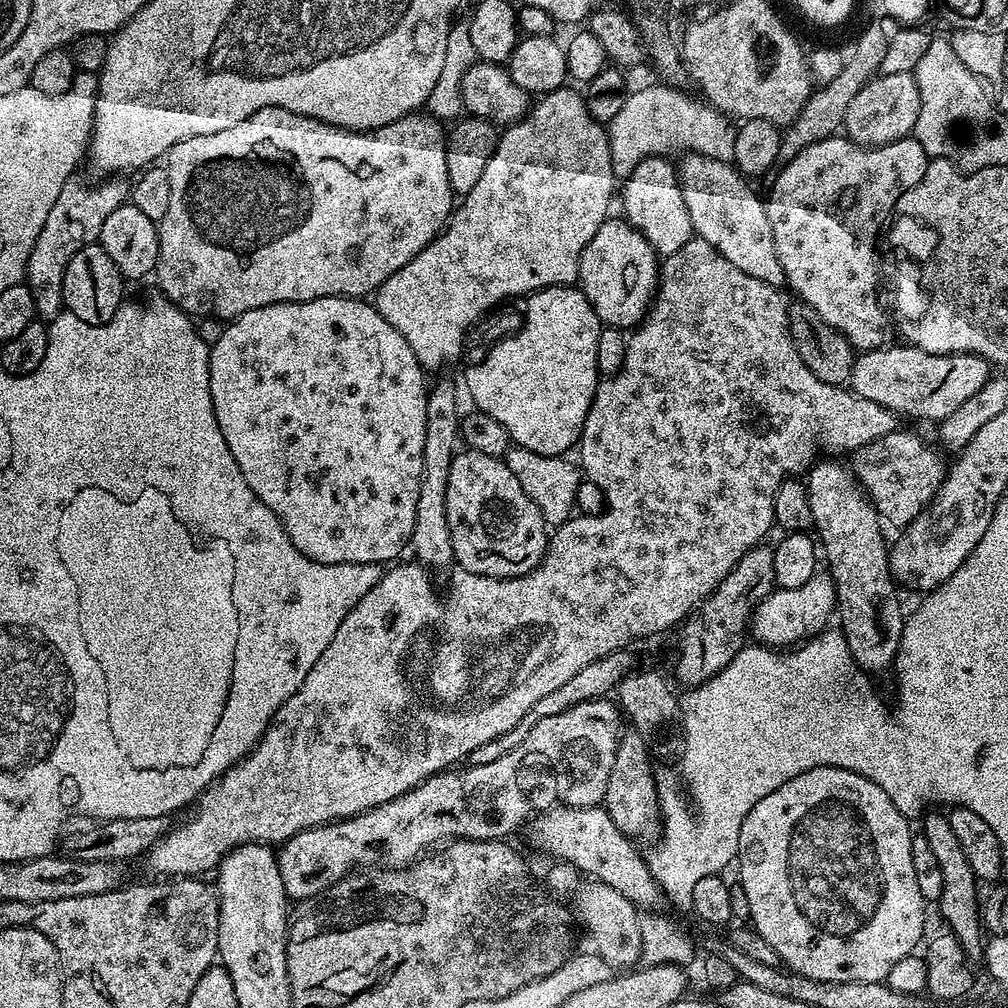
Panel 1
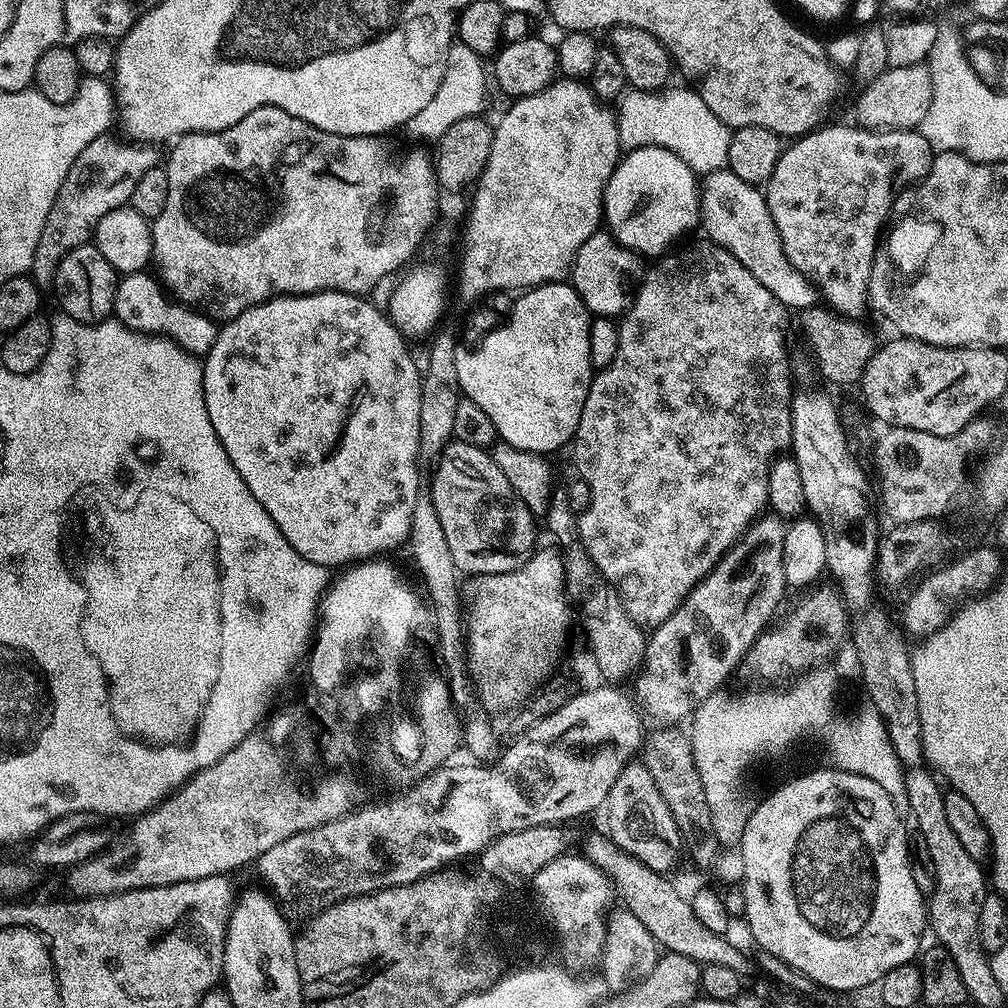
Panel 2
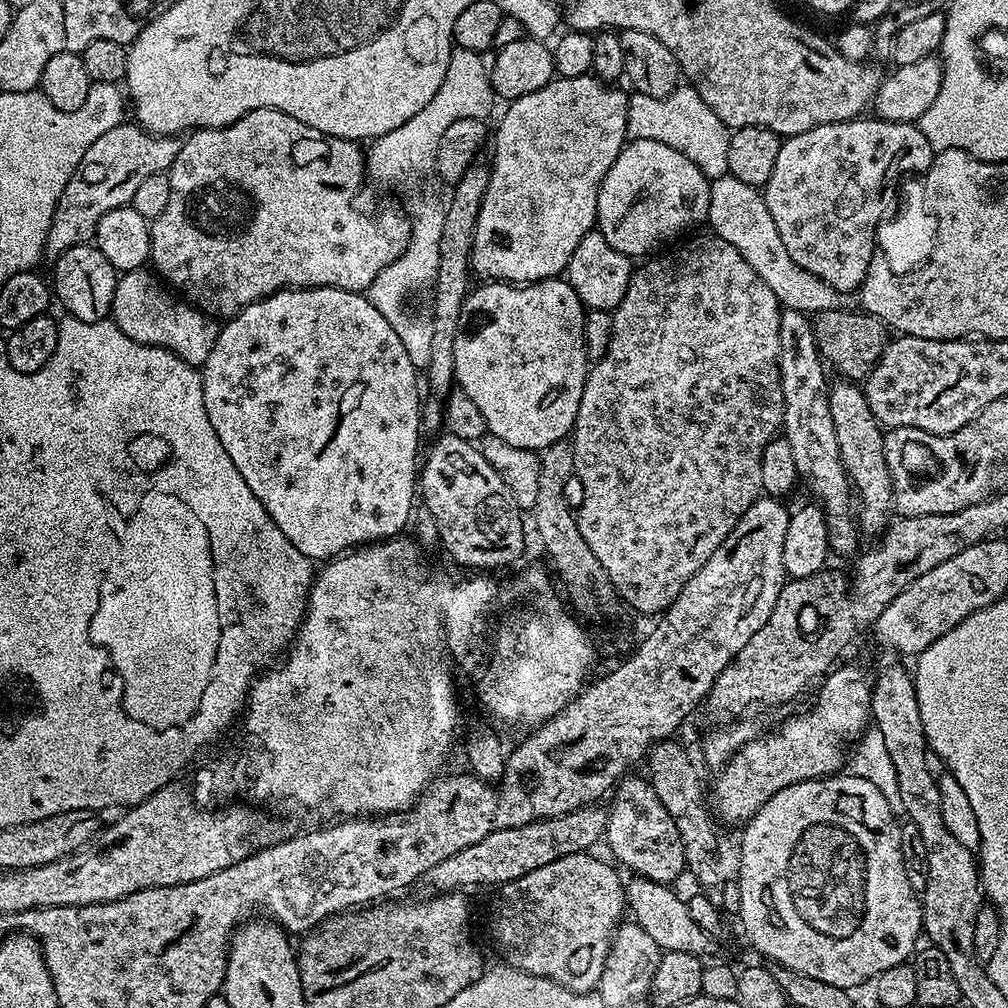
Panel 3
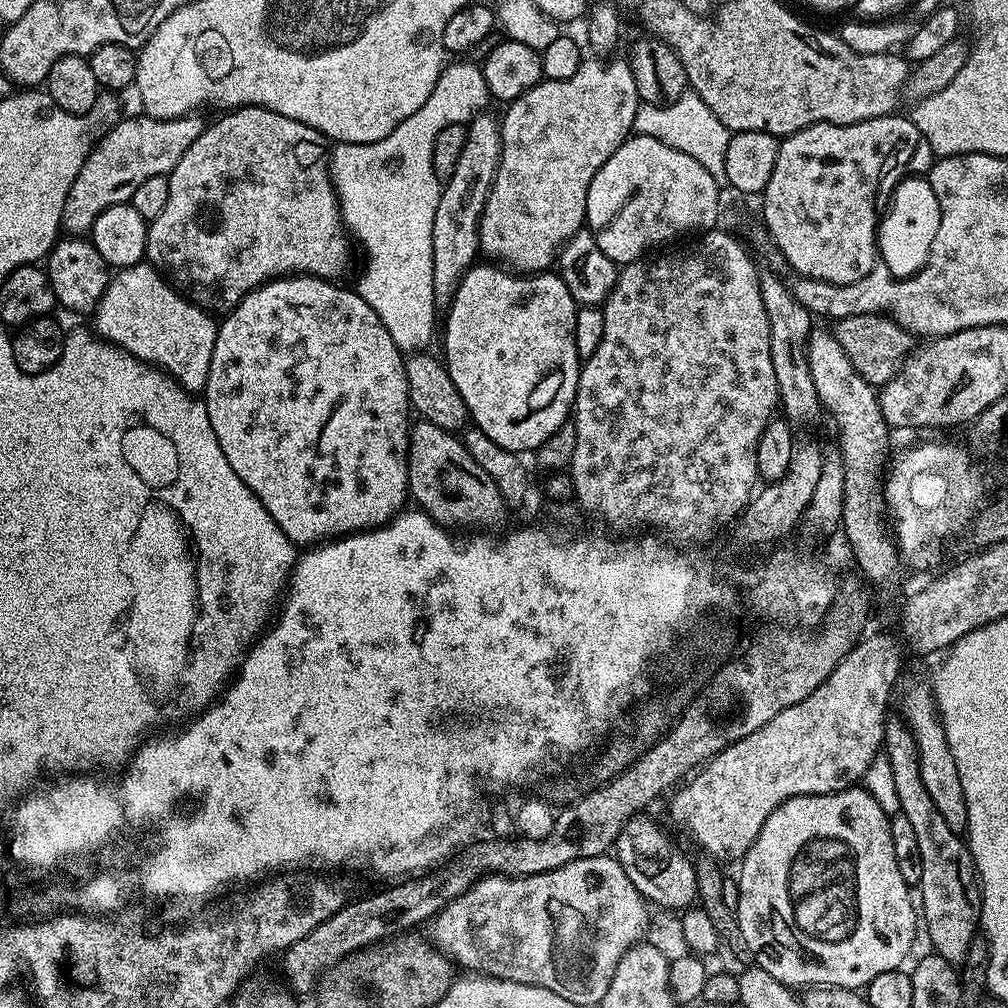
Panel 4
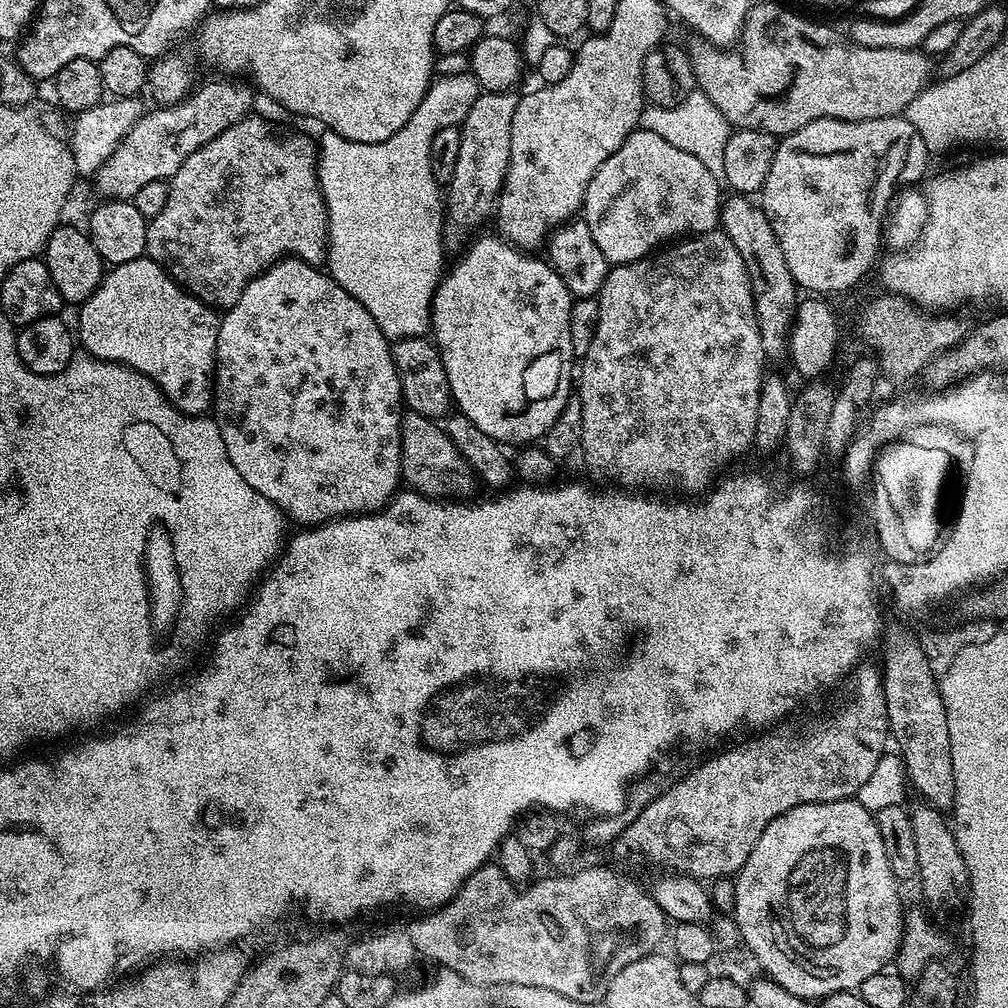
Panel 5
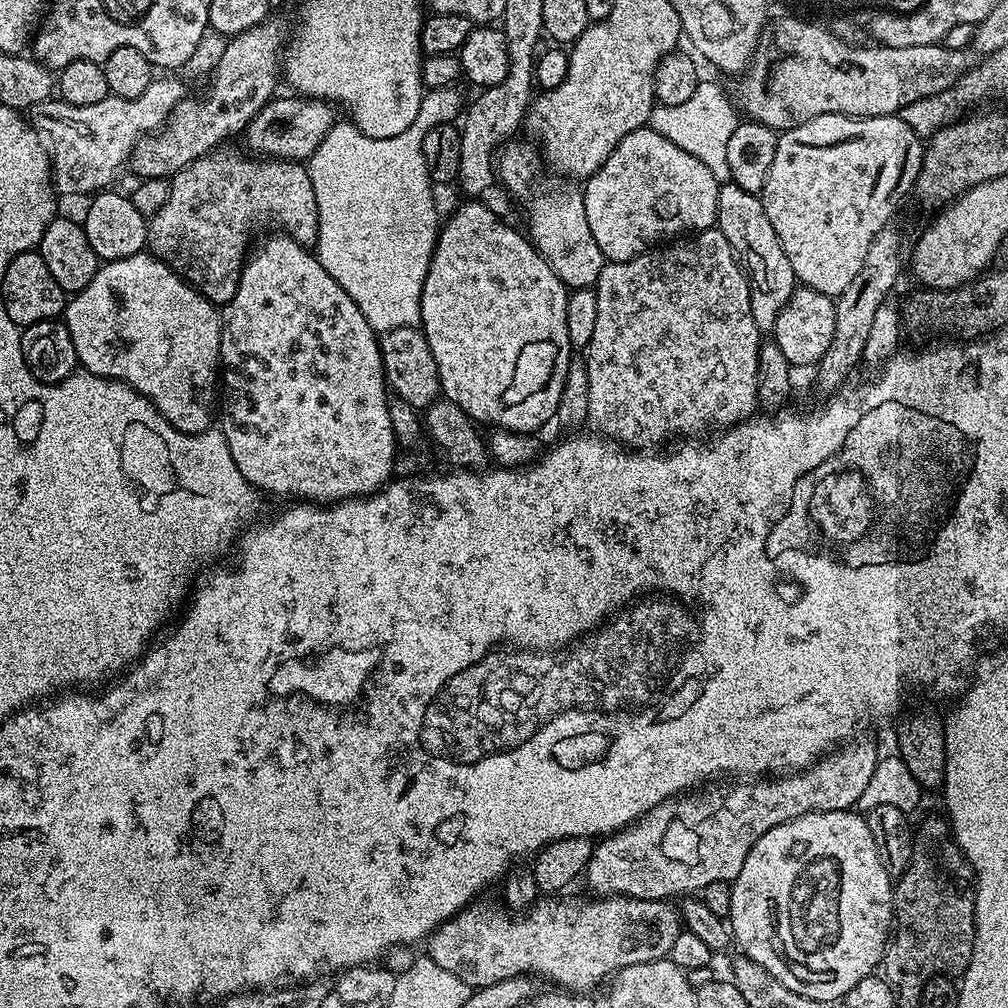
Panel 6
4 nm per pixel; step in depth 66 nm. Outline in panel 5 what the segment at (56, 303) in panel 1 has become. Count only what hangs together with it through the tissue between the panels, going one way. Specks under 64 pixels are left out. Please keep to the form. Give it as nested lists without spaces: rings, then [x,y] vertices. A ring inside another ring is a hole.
[[[220,79],[224,80],[206,81],[197,92],[195,89],[176,104],[164,104],[159,106],[160,108],[154,109],[153,112],[145,111],[138,117],[136,125],[122,138],[122,142],[116,147],[114,154],[110,154],[110,158],[106,158],[106,162],[96,172],[94,183],[96,183],[97,190],[101,192],[101,197],[131,201],[132,196],[138,194],[139,188],[146,186],[146,182],[171,180],[173,174],[178,170],[178,166],[182,166],[182,162],[186,162],[186,158],[190,158],[190,154],[194,154],[194,150],[206,146],[206,142],[210,142],[210,138],[218,138],[218,134],[222,134],[222,130],[226,130],[234,122],[249,115],[253,111],[253,89],[247,83],[245,83],[246,85],[231,84],[228,81],[231,79]]]

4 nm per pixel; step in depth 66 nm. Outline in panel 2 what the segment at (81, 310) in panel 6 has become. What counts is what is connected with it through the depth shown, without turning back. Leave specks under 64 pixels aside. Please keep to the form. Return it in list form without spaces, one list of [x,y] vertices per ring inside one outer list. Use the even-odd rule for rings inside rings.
[[[147,271],[129,272],[117,283],[115,319],[136,332],[166,335],[197,358],[207,356],[216,341],[217,321],[194,308],[173,302],[166,295],[161,281],[155,275],[148,275]]]

